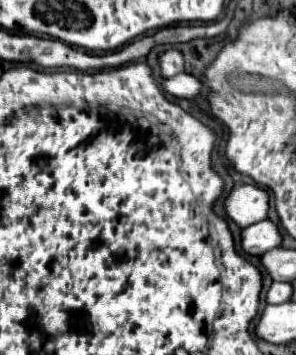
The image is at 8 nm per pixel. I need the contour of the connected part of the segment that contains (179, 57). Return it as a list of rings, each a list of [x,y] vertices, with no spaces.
[[[170,49],[160,55],[160,75],[162,77],[174,77],[178,73],[184,73],[184,55],[178,49]]]

